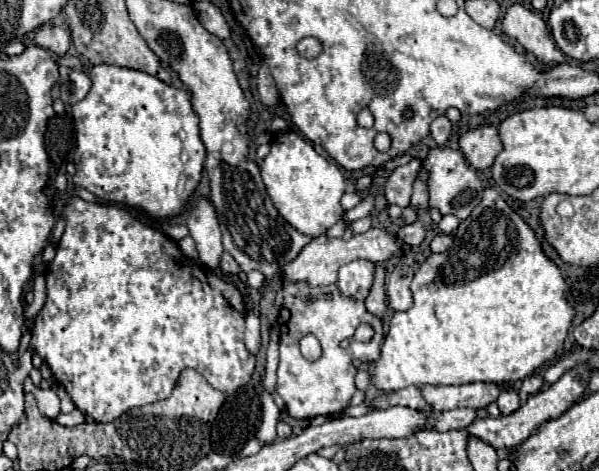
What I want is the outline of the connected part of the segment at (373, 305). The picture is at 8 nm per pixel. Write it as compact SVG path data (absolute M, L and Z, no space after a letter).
M378 264L375 271L375 283L371 287L371 293L365 301L365 307L369 313L373 313L375 317L383 319L385 311L387 311L387 303L385 303L385 277L386 269L384 264Z

